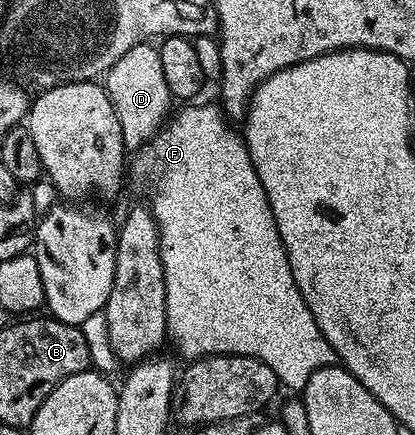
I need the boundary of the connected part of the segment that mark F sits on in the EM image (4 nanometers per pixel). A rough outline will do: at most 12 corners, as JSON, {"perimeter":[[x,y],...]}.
{"perimeter":[[183,104],[137,150],[185,359],[335,364],[245,140]]}

